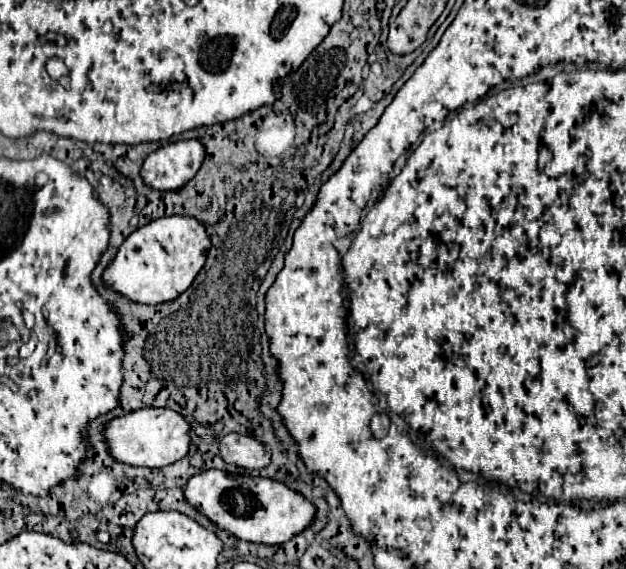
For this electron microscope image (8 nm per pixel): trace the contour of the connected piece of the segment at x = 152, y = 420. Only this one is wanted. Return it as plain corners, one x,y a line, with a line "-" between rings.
144,407
122,417
114,417
112,421
104,423
104,443
110,455
126,465
132,467
166,467
174,461
182,459
190,447
190,427
182,415
170,409
156,409

